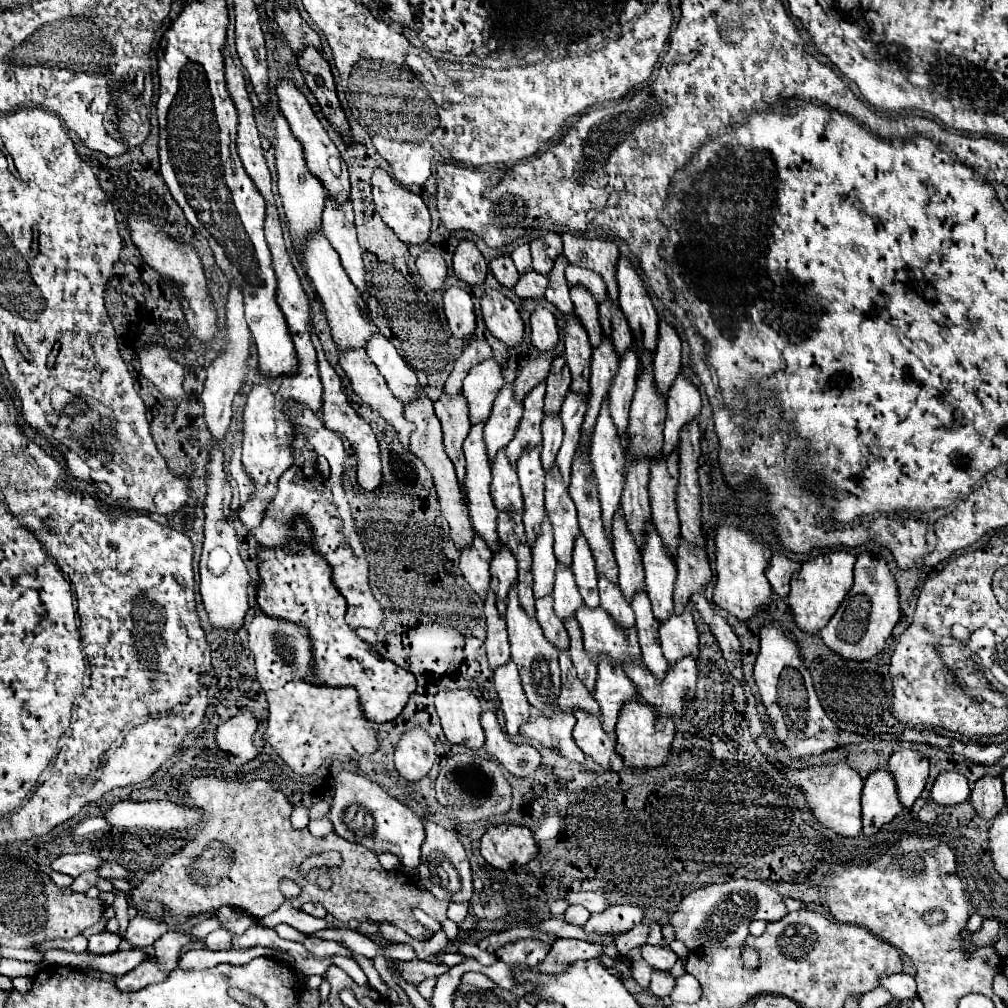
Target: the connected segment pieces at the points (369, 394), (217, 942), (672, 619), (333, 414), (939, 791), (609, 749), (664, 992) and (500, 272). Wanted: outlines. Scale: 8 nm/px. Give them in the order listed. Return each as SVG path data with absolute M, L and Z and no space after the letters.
M339 349L339 363L359 399L377 409L379 415L395 427L399 441L403 445L409 445L413 423L403 417L403 403L397 401L393 393L389 393L385 379L381 377L381 373L377 373L377 367L369 361L367 353L359 353L357 349Z
M217 929L217 931L209 933L203 943L205 943L207 949L213 949L213 951L217 951L217 949L229 949L231 947L231 933L225 931L225 929Z
M685 605L681 615L673 611L665 621L661 621L659 639L661 639L663 655L667 657L669 663L685 655L693 655L697 659L697 653L699 653L697 629L695 629L695 621L689 605Z
M313 333L313 345L317 349L317 359L319 359L319 375L321 375L321 383L323 383L323 423L327 429L337 431L341 435L345 435L353 447L355 447L355 455L357 455L357 481L365 491L373 491L381 485L383 481L383 471L381 471L381 459L379 459L379 443L377 437L373 433L373 429L355 413L355 409L349 405L345 393L341 391L341 381L335 373L335 369L329 365L329 361L325 359L325 353L321 349L321 343L317 339L317 335Z
M957 769L943 771L935 779L933 789L931 789L931 797L939 805L957 805L957 803L963 803L969 797L969 793L971 793L969 781Z
M573 709L577 719L573 729L573 739L581 747L581 751L591 757L601 767L611 767L611 757L615 753L615 735L605 733L597 715L585 713L583 709Z
M653 971L649 989L655 996L669 996L674 986L675 977L673 977L666 971Z
M499 255L499 257L491 259L489 267L491 267L495 279L497 279L501 285L509 287L509 289L511 289L511 287L517 283L517 279L519 279L519 273L517 273L517 269L515 269L515 265L513 265L513 261L511 261L509 255Z

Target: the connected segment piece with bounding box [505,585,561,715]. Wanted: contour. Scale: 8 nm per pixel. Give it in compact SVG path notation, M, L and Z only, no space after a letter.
M515 585L511 587L509 597L507 597L505 619L507 619L507 633L509 633L509 643L511 643L511 659L519 667L525 695L539 713L549 715L549 713L553 713L553 709L557 705L557 697L559 697L559 689L561 689L561 671L559 671L559 661L557 661L557 649L541 633L537 619L527 615L525 609L521 609Z

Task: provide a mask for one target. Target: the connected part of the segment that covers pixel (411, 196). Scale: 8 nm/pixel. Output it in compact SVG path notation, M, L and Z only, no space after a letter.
M375 169L371 183L373 183L373 201L377 205L377 211L379 211L381 219L395 231L395 235L401 241L405 241L407 245L425 243L427 237L429 237L431 217L429 217L429 209L423 203L423 199L415 193L405 191L399 183L393 181L393 177L385 169Z

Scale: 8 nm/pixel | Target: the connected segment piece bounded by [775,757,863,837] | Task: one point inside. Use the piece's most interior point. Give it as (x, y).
(833, 791)

